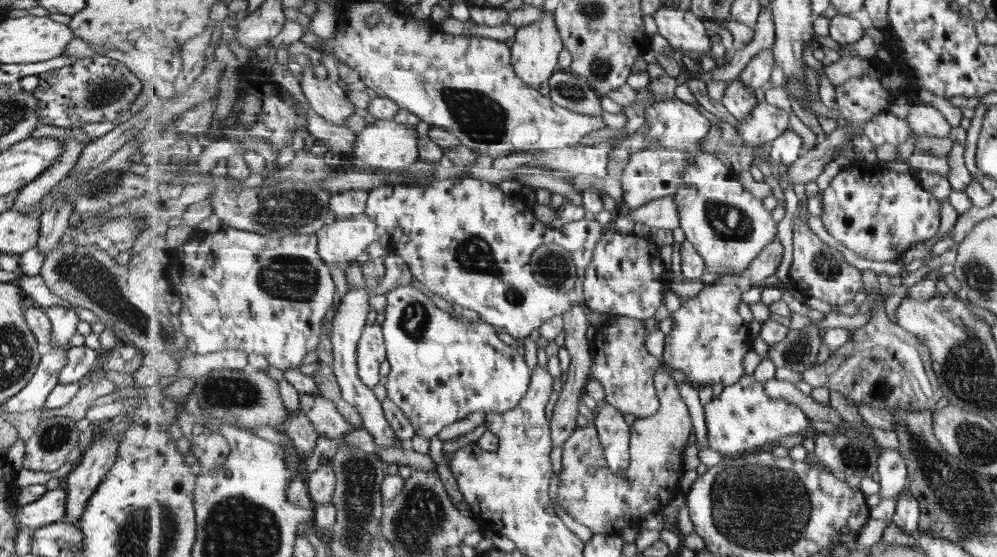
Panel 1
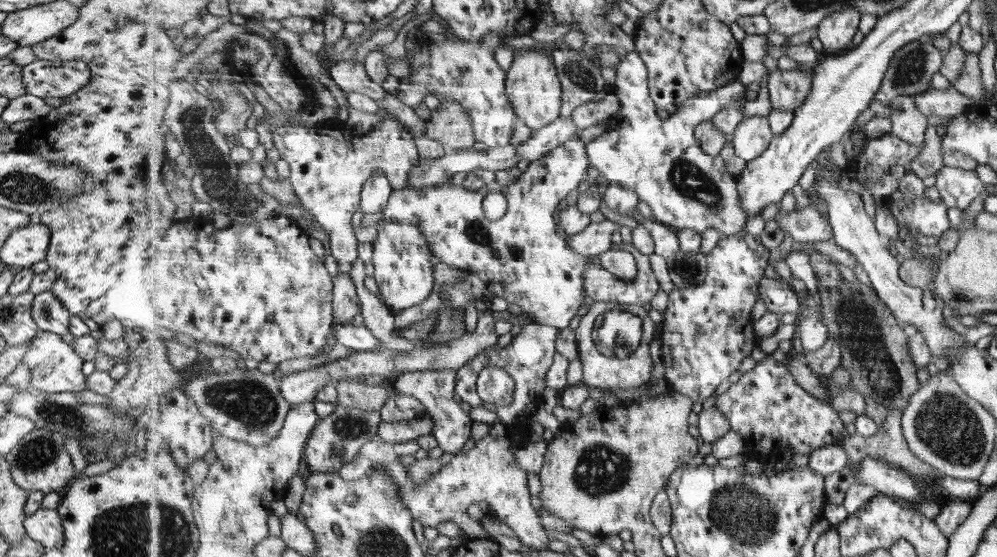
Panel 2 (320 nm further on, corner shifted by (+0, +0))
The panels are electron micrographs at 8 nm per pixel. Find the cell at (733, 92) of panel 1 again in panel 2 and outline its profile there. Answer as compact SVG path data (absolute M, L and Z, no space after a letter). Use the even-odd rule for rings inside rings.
M768 116L747 117L736 128L732 140L734 152L746 162L755 160L769 148L774 135Z

